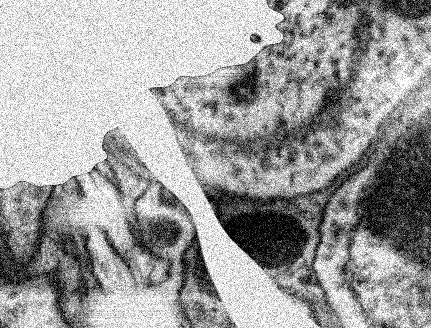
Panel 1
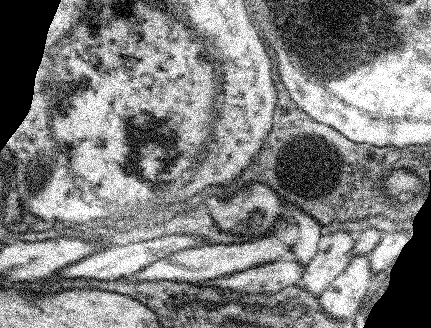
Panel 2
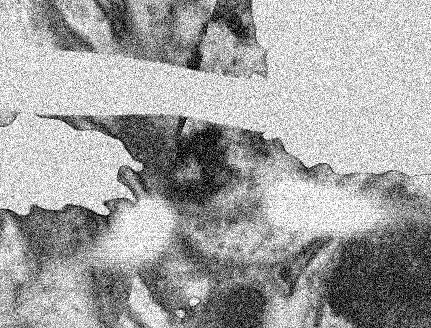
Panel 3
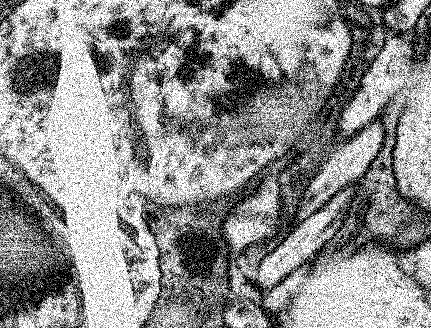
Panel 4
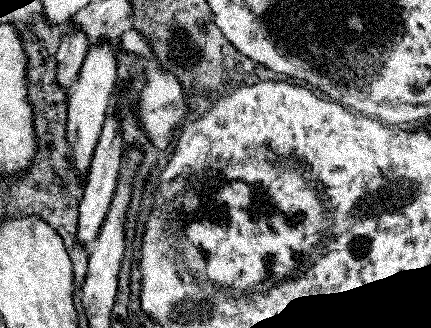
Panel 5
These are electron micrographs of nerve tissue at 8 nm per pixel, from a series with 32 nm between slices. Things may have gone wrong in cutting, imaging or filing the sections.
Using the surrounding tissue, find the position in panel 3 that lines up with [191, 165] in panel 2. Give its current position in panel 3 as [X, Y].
[196, 218]

